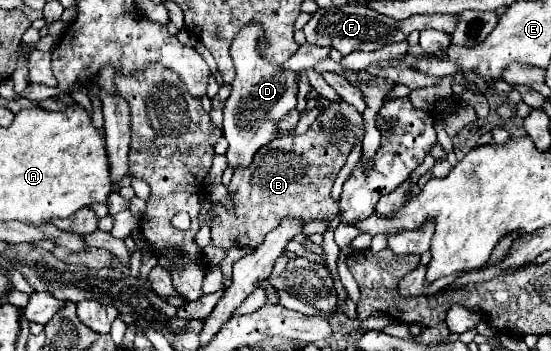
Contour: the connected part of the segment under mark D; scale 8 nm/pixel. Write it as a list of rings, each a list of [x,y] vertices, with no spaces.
[[[250,23],[236,35],[232,43],[232,59],[236,67],[236,79],[232,81],[232,95],[224,103],[224,137],[228,139],[228,165],[236,169],[244,169],[252,163],[252,157],[256,155],[258,147],[270,143],[276,137],[276,119],[284,117],[290,109],[296,107],[296,73],[282,71],[278,65],[266,63],[258,51],[258,39],[264,35],[256,23]]]

